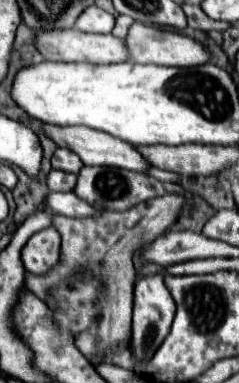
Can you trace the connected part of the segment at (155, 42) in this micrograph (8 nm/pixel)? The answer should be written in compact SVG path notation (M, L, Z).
M134 22L128 30L128 36L124 38L126 48L128 48L128 60L140 62L140 64L160 64L160 66L180 66L180 68L190 68L196 64L208 62L210 54L208 50L198 44L196 40L170 32L170 30L160 30L156 26L146 26L142 22Z

